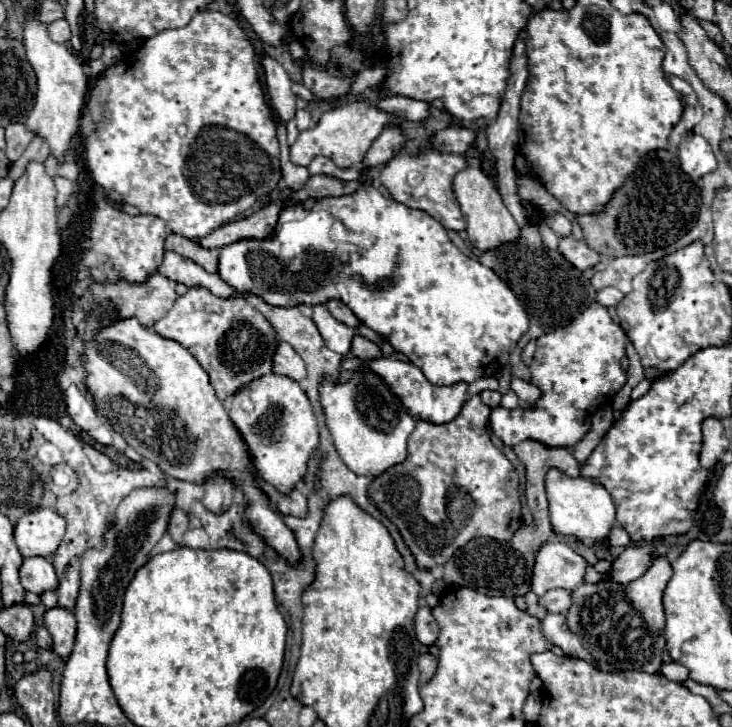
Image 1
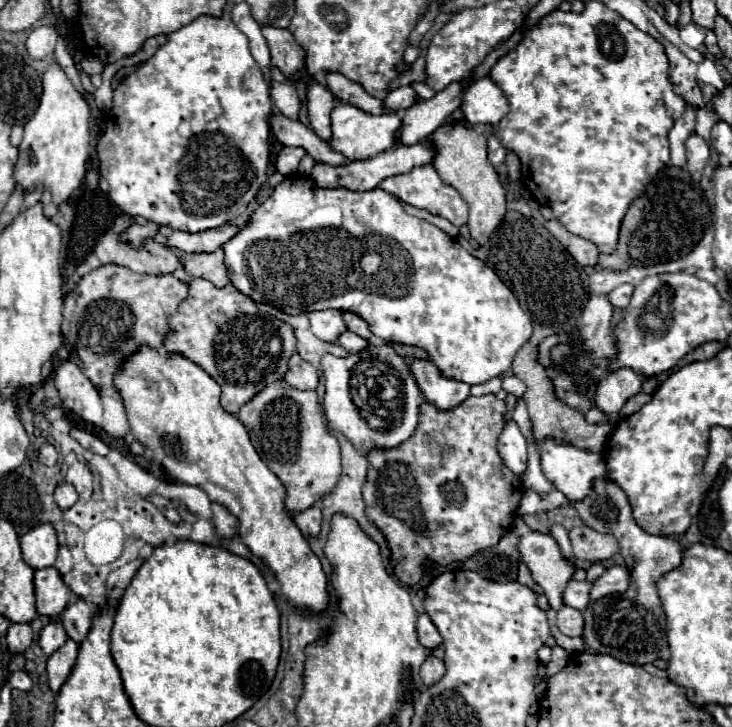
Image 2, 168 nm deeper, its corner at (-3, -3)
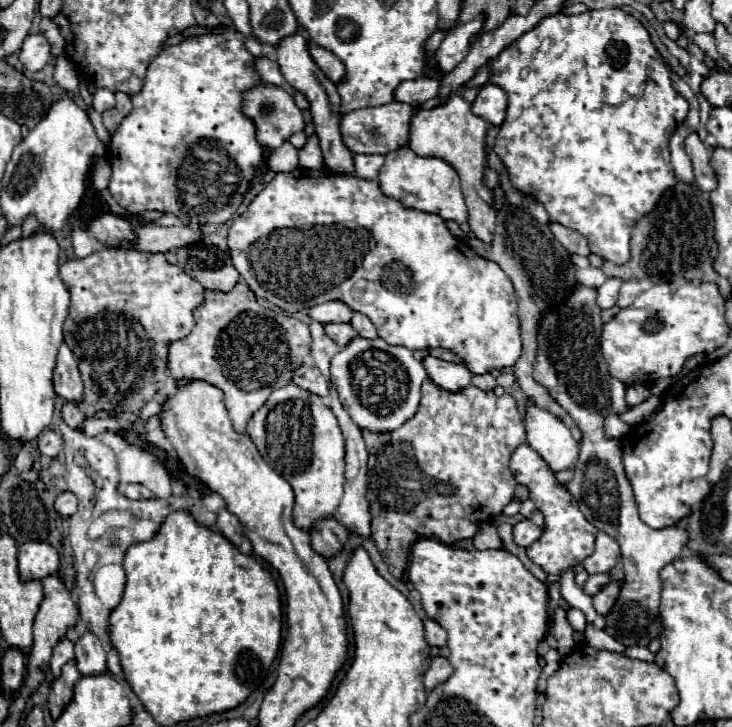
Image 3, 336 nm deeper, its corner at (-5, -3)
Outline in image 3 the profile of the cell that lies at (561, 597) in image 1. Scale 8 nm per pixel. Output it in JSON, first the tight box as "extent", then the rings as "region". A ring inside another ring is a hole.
{"extent":[582,573,610,595],"region":[[[600,573],[600,575],[590,575],[590,579],[584,583],[584,587],[582,587],[582,591],[586,593],[586,595],[596,595],[606,583],[610,581],[610,575],[606,575],[606,573]]]}

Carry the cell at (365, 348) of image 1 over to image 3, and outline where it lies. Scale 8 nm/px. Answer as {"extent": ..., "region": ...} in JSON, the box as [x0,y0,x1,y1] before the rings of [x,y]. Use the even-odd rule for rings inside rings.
{"extent":[324,323,358,347],"region":[[[330,323],[330,325],[324,325],[324,331],[330,339],[334,339],[340,347],[348,345],[354,337],[358,337],[358,333],[350,327],[350,323]]]}

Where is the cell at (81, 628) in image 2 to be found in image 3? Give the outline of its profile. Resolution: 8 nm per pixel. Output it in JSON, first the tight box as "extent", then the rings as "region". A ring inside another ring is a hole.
{"extent":[76,631,106,675],"region":[[[86,631],[76,643],[76,665],[82,675],[106,671],[106,653],[100,639],[92,631]]]}

